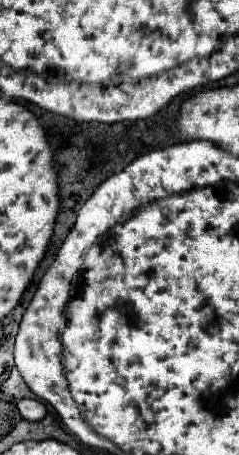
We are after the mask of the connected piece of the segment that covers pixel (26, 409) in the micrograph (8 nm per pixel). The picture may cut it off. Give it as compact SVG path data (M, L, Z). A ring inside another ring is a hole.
M21 399L21 403L17 403L17 409L23 415L23 419L27 419L27 421L39 421L47 413L45 405L37 399Z

